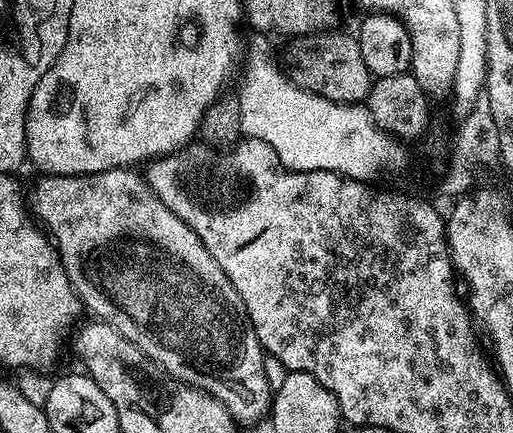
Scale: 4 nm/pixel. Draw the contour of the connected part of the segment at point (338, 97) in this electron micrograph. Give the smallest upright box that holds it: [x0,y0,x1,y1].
[282,30,374,104]

